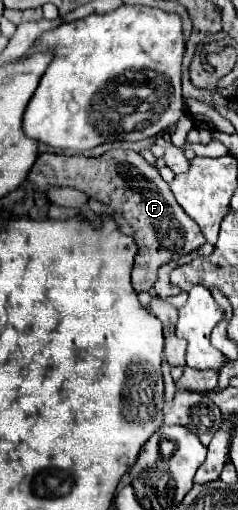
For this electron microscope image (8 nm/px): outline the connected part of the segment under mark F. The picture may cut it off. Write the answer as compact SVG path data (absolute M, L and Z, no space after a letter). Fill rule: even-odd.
M111 149L101 157L93 157L93 169L87 169L85 163L87 159L83 157L41 153L27 179L33 189L43 195L47 195L49 187L73 187L83 191L87 197L97 199L127 219L127 223L133 227L133 237L137 243L137 255L131 271L131 283L137 293L149 291L153 287L157 269L163 263L205 245L205 237L201 235L199 225L195 225L195 221L183 213L169 185L159 177L159 171L137 151Z

